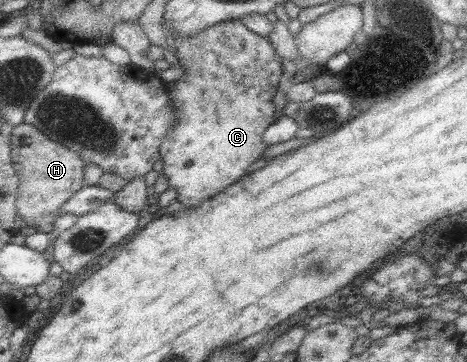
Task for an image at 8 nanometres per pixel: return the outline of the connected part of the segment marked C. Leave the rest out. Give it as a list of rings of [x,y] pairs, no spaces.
[[[228,19],[212,27],[199,30],[194,34],[176,35],[175,55],[179,60],[183,74],[179,80],[164,82],[172,100],[172,110],[177,125],[168,130],[160,145],[161,159],[164,160],[160,173],[167,176],[169,186],[176,188],[178,196],[185,208],[204,202],[230,187],[233,182],[246,176],[248,166],[266,150],[262,138],[264,132],[275,120],[276,109],[272,98],[278,90],[278,82],[283,76],[281,56],[276,52],[267,37],[260,36],[251,30],[241,19]]]

